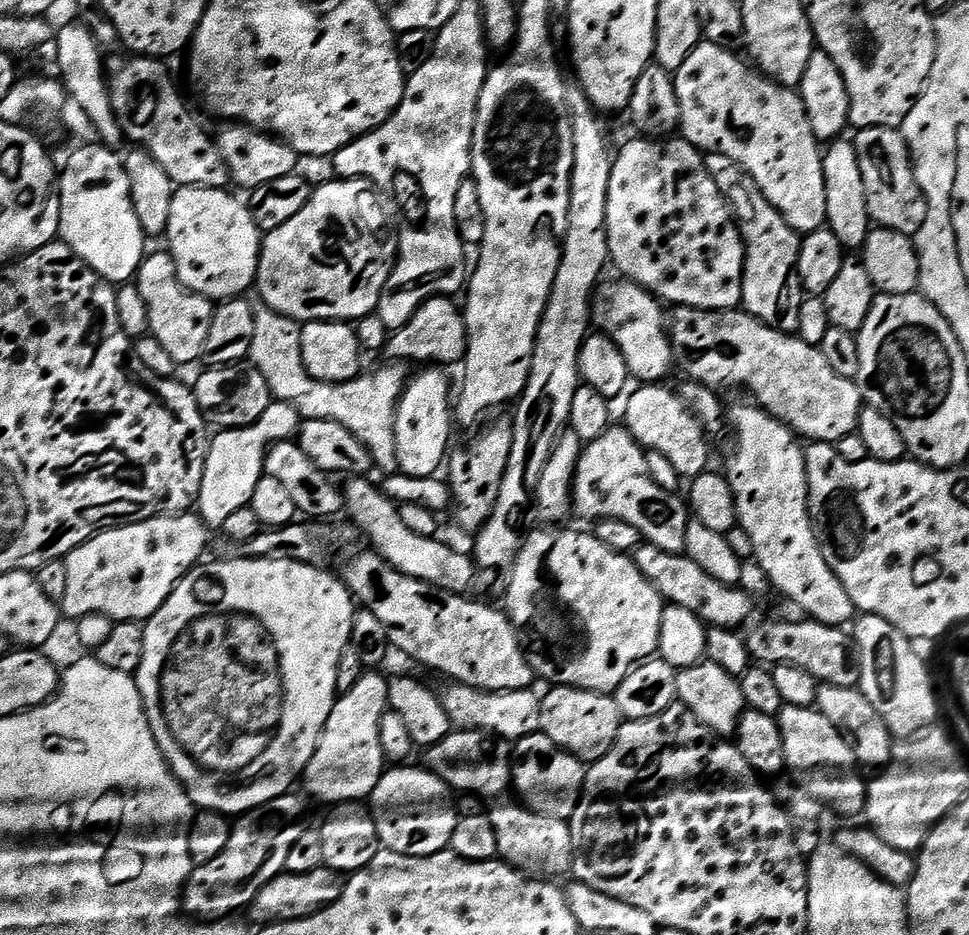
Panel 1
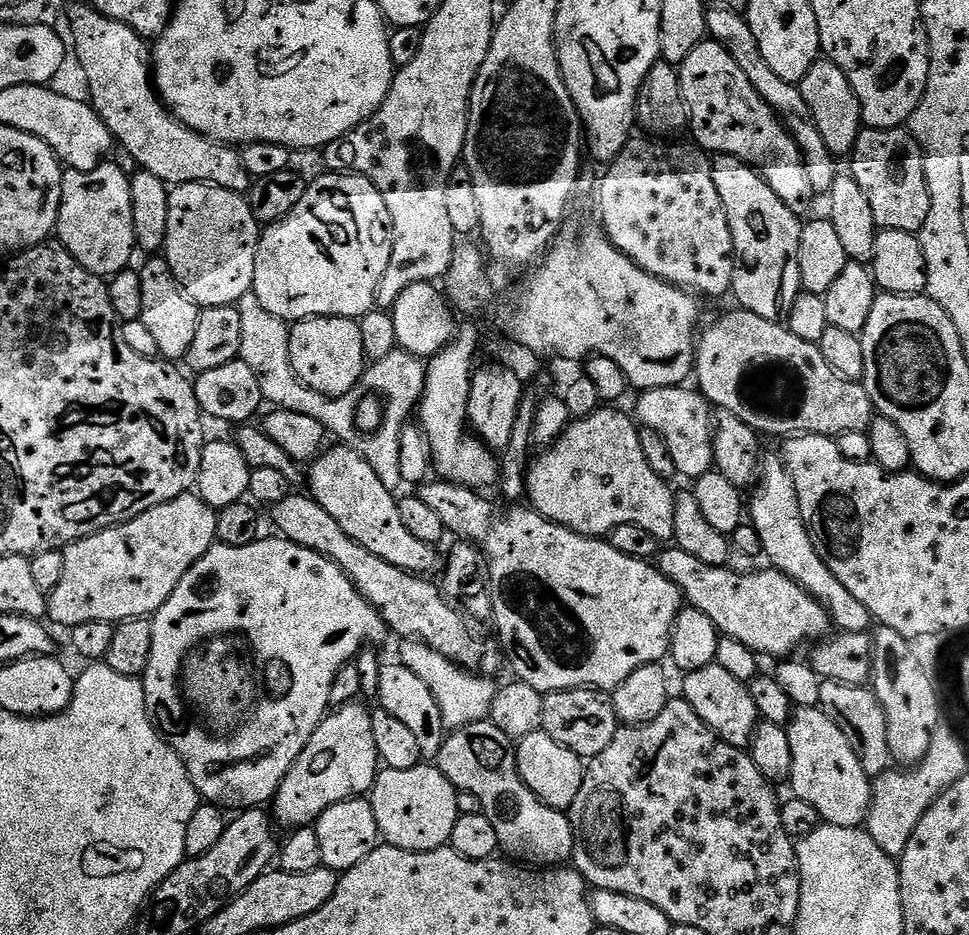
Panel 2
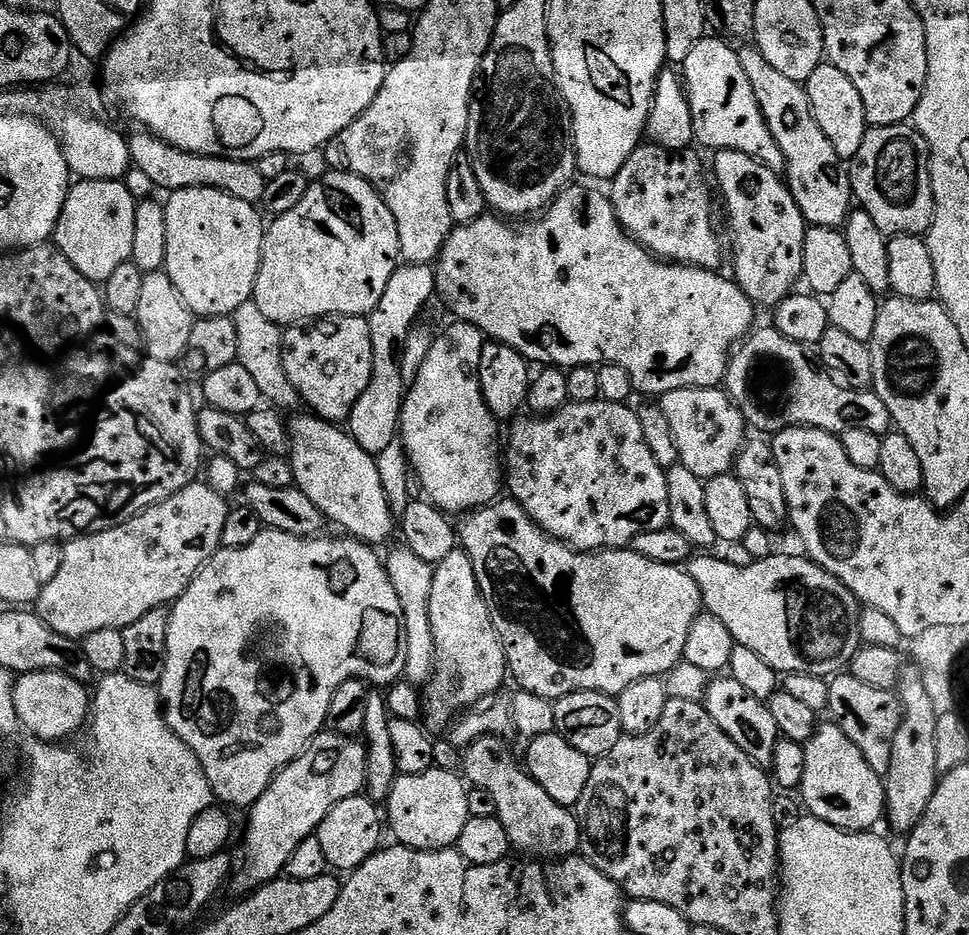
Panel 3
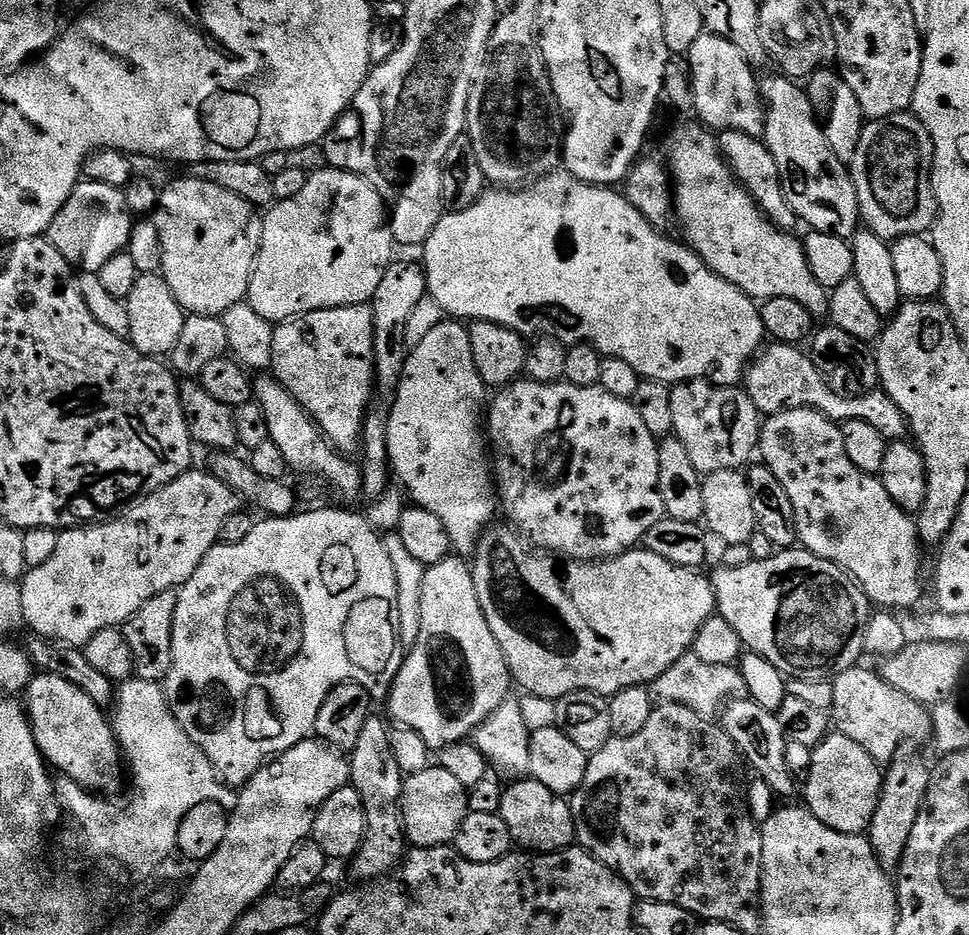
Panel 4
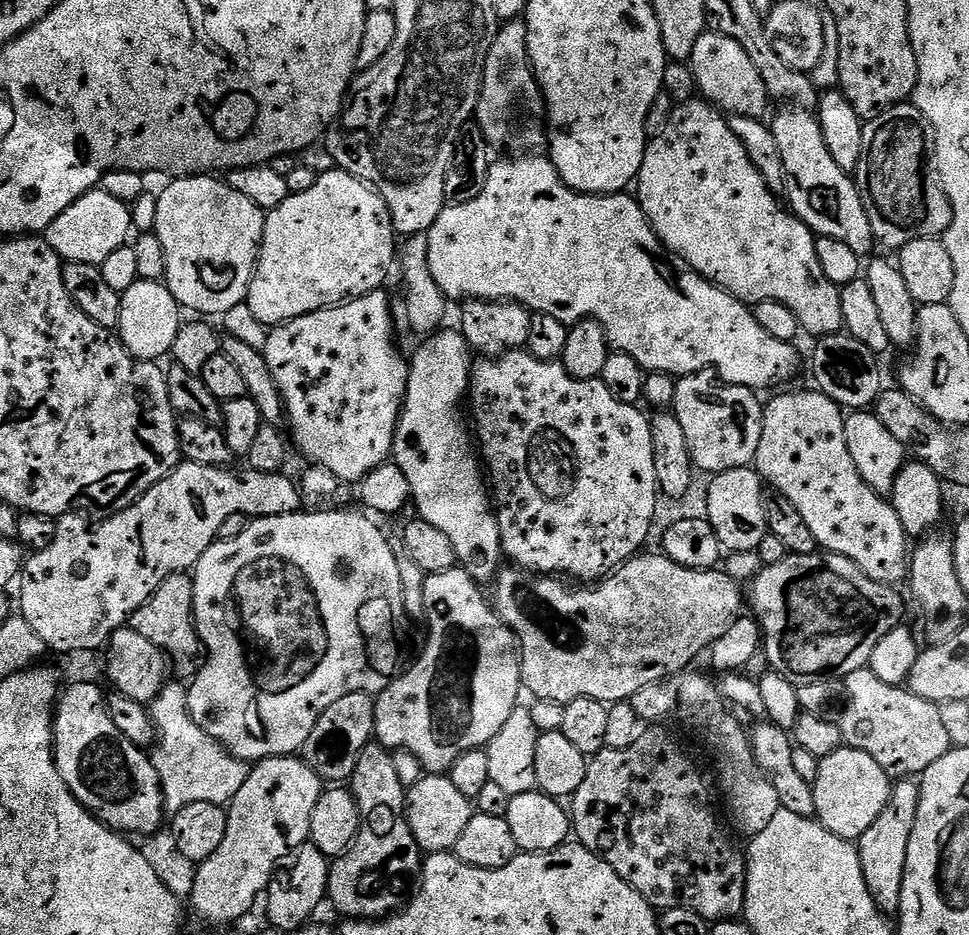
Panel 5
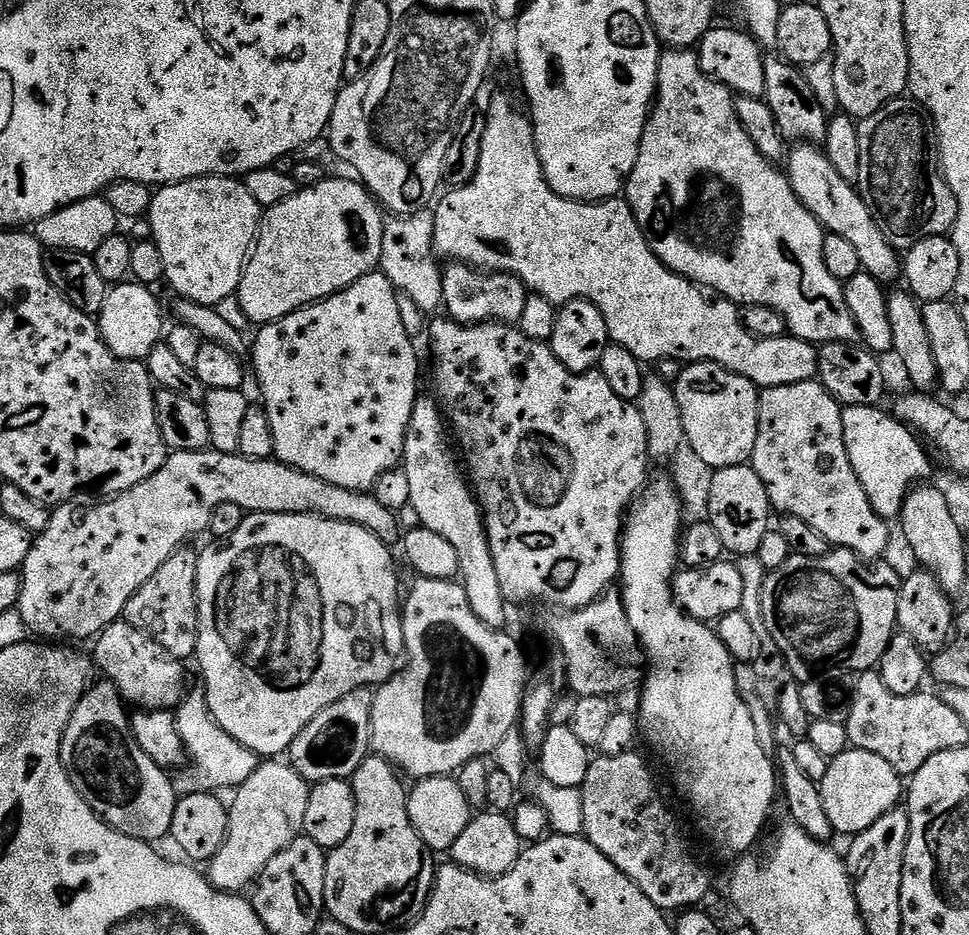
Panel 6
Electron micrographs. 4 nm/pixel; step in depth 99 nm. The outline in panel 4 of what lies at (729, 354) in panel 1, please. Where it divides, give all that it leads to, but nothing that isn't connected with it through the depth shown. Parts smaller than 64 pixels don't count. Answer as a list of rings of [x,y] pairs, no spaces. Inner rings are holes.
[[[769,343],[748,365],[746,391],[764,418],[784,410],[813,408],[827,420],[833,420],[839,425],[848,420],[867,422],[869,426],[874,426],[874,430],[878,430],[878,434],[882,434],[885,442],[903,440],[910,432],[908,420],[902,410],[898,410],[894,398],[890,398],[882,390],[867,392],[861,396],[843,396],[830,390],[826,378],[818,374],[811,355],[803,347],[794,344]]]

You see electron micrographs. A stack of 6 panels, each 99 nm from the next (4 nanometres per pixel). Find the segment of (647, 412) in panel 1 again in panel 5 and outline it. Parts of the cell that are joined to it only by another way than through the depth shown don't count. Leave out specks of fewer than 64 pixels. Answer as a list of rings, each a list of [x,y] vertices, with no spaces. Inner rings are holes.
[[[695,372],[689,376],[681,376],[676,380],[671,411],[682,422],[682,431],[686,434],[686,446],[690,446],[693,465],[707,474],[725,472],[735,468],[747,468],[758,454],[758,442],[762,442],[762,422],[764,421],[764,404],[751,388],[743,388],[737,384],[726,384],[715,372]]]

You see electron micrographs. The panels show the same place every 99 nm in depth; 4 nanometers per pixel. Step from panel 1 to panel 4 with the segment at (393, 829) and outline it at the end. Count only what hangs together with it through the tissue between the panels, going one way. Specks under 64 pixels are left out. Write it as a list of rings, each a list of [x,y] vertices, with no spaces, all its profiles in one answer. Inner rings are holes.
[[[429,766],[405,779],[400,805],[407,843],[418,848],[443,848],[455,841],[458,826],[462,826],[469,814],[468,789],[445,768]]]

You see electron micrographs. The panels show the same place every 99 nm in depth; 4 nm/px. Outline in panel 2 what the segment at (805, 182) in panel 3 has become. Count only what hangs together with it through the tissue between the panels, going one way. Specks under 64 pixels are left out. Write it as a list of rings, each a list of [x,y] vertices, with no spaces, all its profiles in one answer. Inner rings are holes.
[[[730,8],[707,9],[708,36],[720,44],[738,62],[742,74],[750,81],[750,86],[758,90],[758,94],[776,112],[776,116],[784,124],[784,129],[794,138],[804,155],[806,174],[810,174],[810,186],[813,193],[831,193],[832,183],[838,171],[837,161],[830,150],[826,150],[826,142],[822,142],[822,134],[818,134],[818,126],[814,126],[814,118],[810,114],[810,106],[806,106],[806,98],[802,98],[797,85],[786,82],[786,78],[778,78],[770,66],[766,66],[766,58],[762,58],[762,50],[758,50],[758,38],[754,38],[754,30],[750,30],[747,19],[739,11]]]

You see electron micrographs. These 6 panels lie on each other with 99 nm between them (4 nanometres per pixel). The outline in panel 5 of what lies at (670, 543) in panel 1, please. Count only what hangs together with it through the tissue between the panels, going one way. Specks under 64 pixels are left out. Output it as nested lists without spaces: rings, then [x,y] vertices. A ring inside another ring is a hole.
[[[526,350],[508,352],[505,356],[480,358],[472,366],[472,382],[467,399],[472,400],[472,420],[474,436],[478,441],[478,452],[490,481],[490,492],[494,497],[494,507],[502,550],[515,567],[533,574],[555,574],[560,578],[571,578],[576,582],[599,582],[612,575],[620,565],[631,560],[641,551],[652,532],[652,519],[656,516],[656,475],[654,474],[654,442],[652,441],[652,421],[643,416],[637,405],[618,402],[604,383],[599,380],[576,380],[555,360],[539,360]]]

